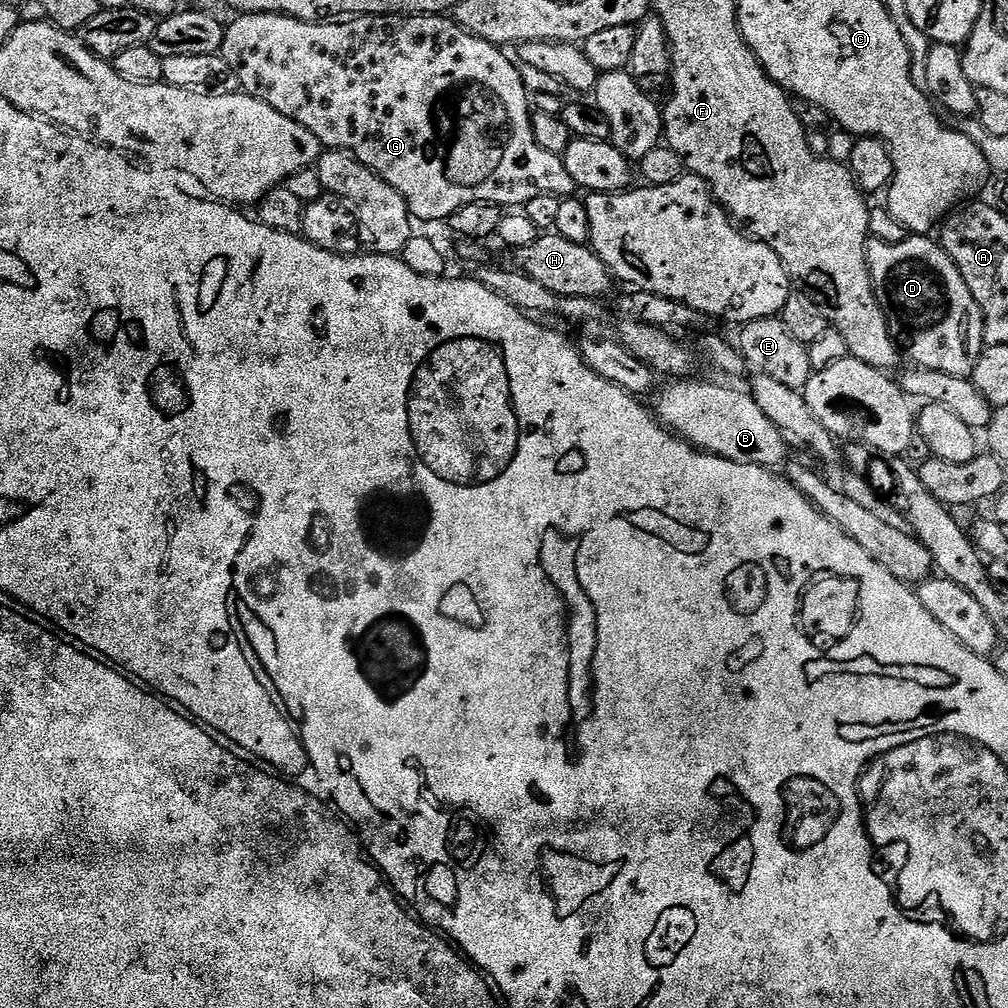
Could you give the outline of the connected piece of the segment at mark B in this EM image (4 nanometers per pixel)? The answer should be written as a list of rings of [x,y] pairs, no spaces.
[[[676,378],[664,389],[659,389],[660,397],[656,400],[654,412],[668,431],[676,433],[681,440],[693,444],[700,451],[721,456],[730,462],[775,469],[780,466],[776,464],[783,465],[789,459],[789,441],[784,439],[778,426],[762,414],[752,395],[727,388],[724,384],[707,384],[704,380],[692,379]]]

